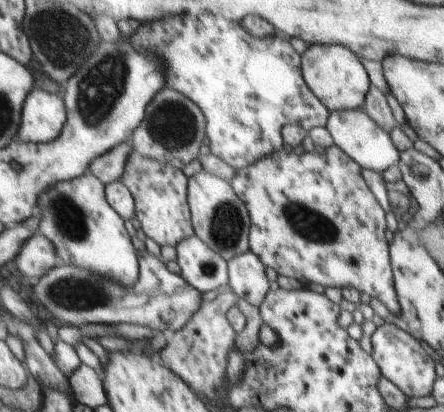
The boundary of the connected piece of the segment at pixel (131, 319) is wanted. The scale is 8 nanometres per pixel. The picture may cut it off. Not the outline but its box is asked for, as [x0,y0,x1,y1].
[30,250,205,335]

